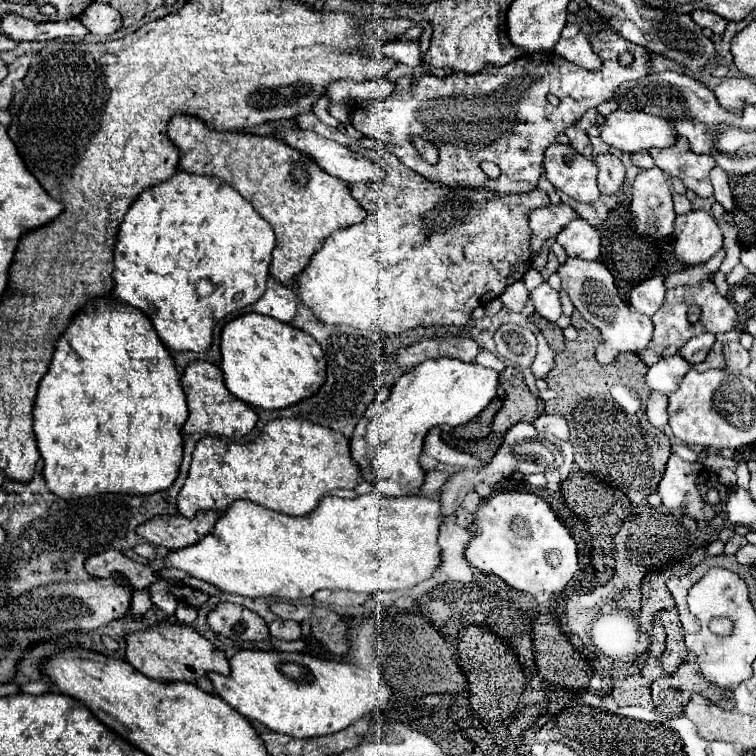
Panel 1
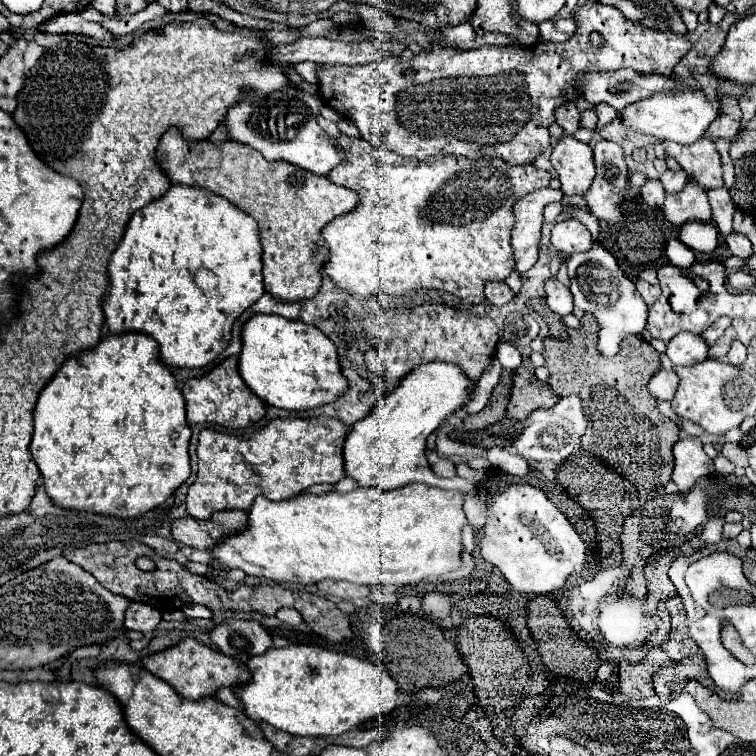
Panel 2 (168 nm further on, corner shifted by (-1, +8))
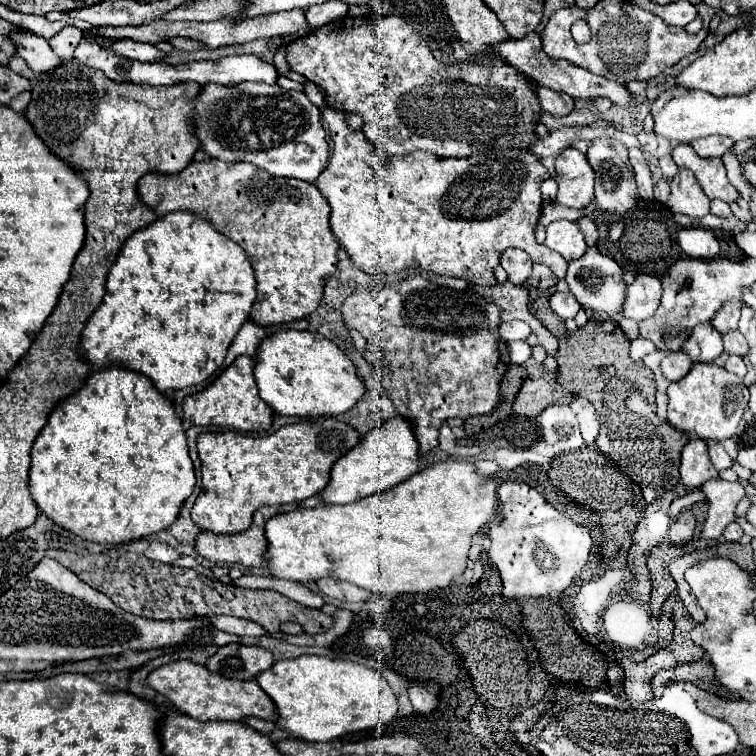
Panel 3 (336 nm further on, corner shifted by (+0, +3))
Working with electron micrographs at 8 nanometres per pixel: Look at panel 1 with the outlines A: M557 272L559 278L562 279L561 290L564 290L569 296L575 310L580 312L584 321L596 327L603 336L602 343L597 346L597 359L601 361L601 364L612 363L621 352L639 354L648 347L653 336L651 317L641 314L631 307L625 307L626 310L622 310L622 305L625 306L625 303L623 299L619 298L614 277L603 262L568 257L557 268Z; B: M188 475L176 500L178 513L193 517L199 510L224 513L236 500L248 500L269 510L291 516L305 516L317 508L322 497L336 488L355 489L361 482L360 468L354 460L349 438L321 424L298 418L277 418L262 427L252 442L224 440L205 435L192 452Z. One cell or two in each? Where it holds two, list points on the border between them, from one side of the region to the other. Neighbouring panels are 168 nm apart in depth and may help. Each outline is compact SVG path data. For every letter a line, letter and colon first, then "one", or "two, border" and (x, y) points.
A: one
B: one

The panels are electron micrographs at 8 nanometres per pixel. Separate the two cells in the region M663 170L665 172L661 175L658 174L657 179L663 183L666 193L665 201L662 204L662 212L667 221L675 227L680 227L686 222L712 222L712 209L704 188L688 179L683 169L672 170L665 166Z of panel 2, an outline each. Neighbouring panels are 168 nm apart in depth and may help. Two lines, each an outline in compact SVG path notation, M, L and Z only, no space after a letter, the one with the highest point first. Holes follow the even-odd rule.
M669 167L663 168L665 172L657 176L657 179L663 183L665 193L675 194L681 191L685 187L685 183L688 182L688 176L686 172L681 170L672 170Z
M688 179L681 191L675 194L666 193L662 212L675 227L686 222L712 222L712 209L707 192L691 179Z

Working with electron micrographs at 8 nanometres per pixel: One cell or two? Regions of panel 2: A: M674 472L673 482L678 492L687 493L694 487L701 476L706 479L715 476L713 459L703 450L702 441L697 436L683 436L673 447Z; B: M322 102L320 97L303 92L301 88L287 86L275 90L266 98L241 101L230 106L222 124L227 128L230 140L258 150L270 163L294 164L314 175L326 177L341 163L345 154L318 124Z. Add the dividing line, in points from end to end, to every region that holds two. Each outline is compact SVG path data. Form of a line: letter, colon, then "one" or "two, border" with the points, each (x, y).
A: one
B: one

